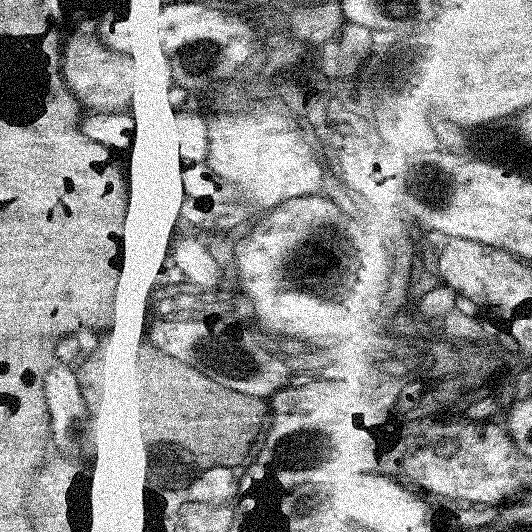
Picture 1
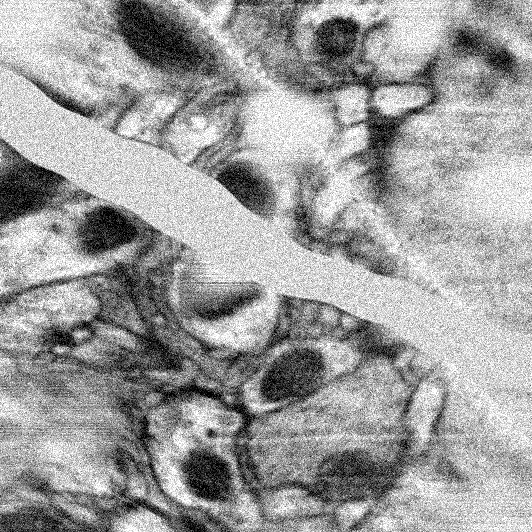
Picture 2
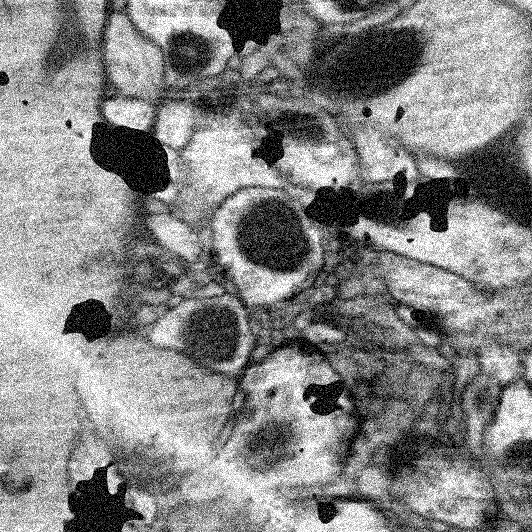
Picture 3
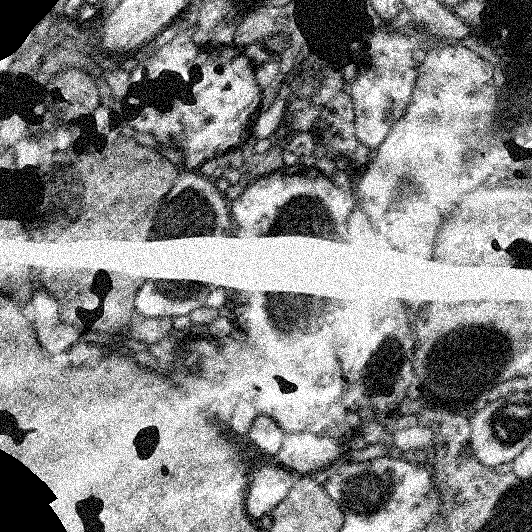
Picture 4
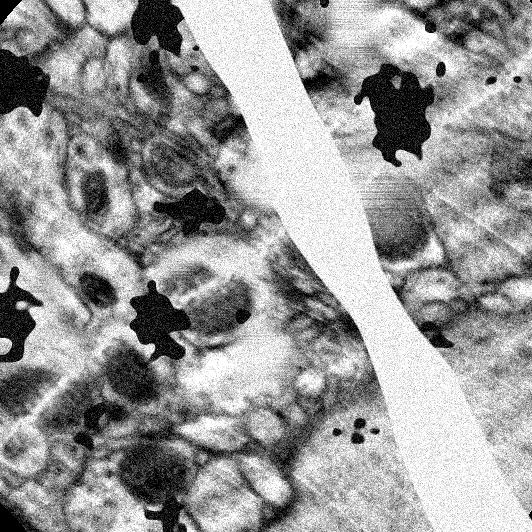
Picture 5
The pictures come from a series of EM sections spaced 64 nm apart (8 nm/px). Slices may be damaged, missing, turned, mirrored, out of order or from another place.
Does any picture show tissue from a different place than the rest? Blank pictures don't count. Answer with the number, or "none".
none

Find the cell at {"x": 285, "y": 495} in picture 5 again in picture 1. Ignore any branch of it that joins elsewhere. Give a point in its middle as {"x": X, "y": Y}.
{"x": 112, "y": 130}

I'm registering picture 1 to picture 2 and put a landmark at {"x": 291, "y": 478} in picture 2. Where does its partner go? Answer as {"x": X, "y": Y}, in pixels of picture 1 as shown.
{"x": 215, "y": 460}

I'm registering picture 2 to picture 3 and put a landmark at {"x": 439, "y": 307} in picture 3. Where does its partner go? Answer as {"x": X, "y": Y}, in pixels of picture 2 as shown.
{"x": 47, "y": 321}

